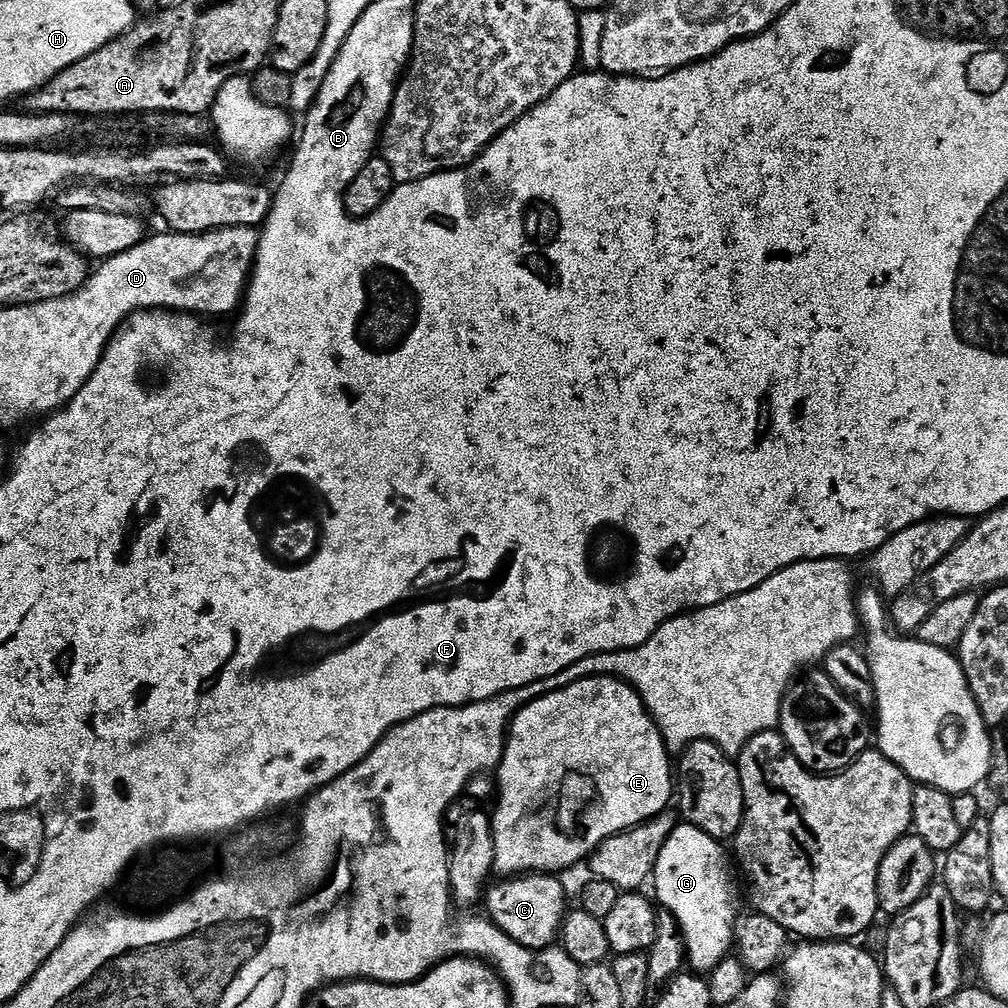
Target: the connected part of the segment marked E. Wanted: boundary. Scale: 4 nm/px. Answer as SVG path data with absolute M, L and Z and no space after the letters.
M638 702L638 708L632 708L626 704L626 708L622 710L610 710L610 718L602 716L602 722L606 722L606 726L600 726L596 730L596 748L590 746L590 740L586 740L588 744L584 744L584 740L578 740L578 728L576 728L576 718L568 716L566 718L558 718L558 720L548 720L548 716L544 718L522 718L519 711L510 721L510 731L506 736L504 746L504 757L500 759L498 765L498 773L500 772L500 801L496 804L496 813L492 812L491 828L493 838L493 858L495 860L495 871L504 872L500 874L560 874L563 868L572 868L579 860L587 861L589 857L595 853L600 847L603 840L609 840L612 836L617 836L619 832L626 832L629 828L636 828L640 824L645 824L648 820L652 820L658 813L665 811L669 807L668 799L674 796L674 768L668 765L670 753L665 748L664 739L660 736L660 732L656 727L655 721L650 717L649 712L644 707L644 702Z

